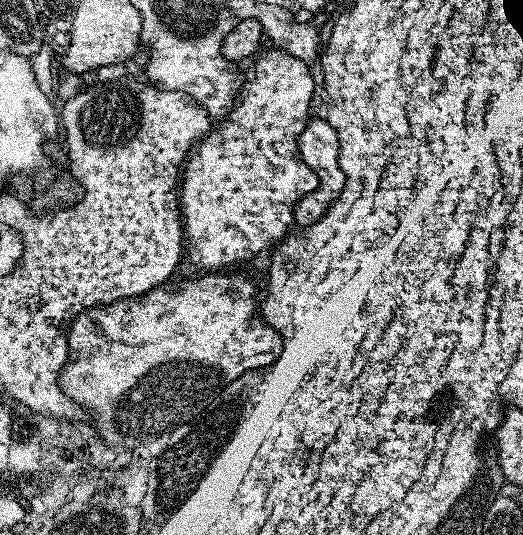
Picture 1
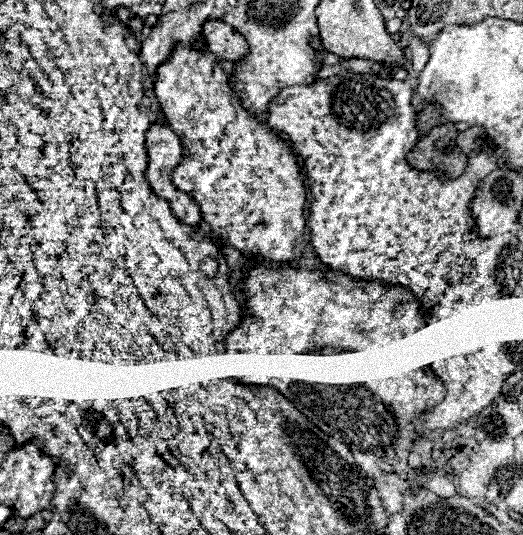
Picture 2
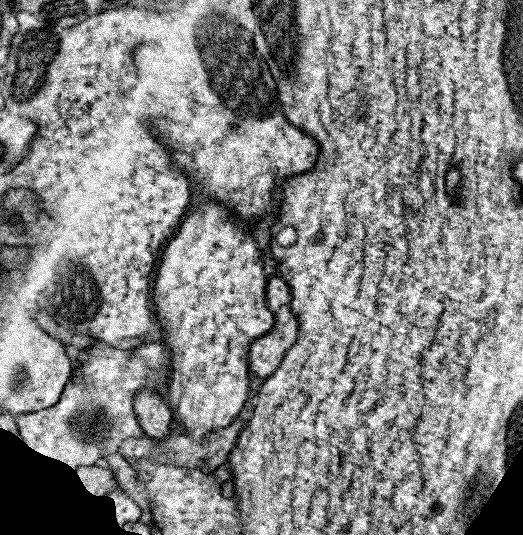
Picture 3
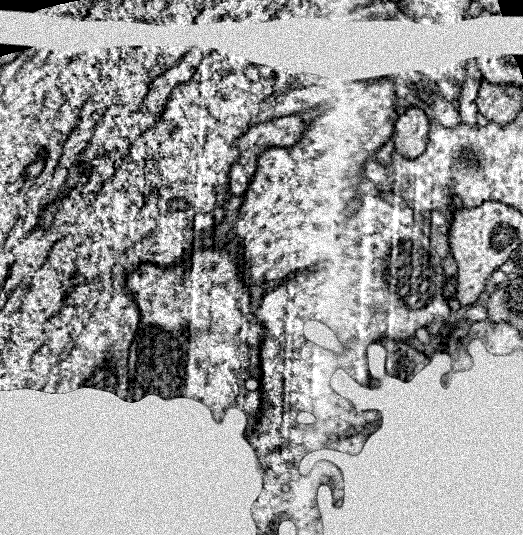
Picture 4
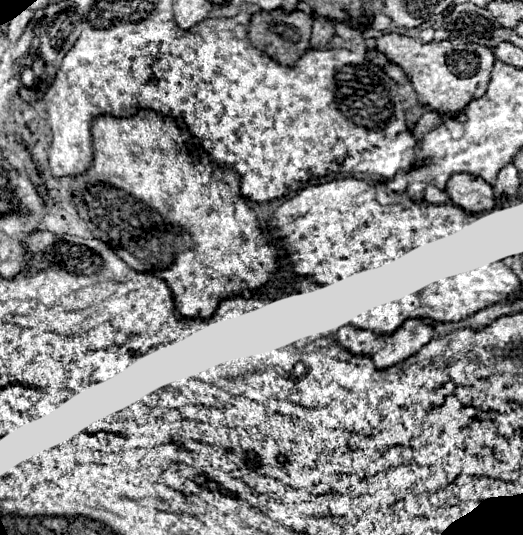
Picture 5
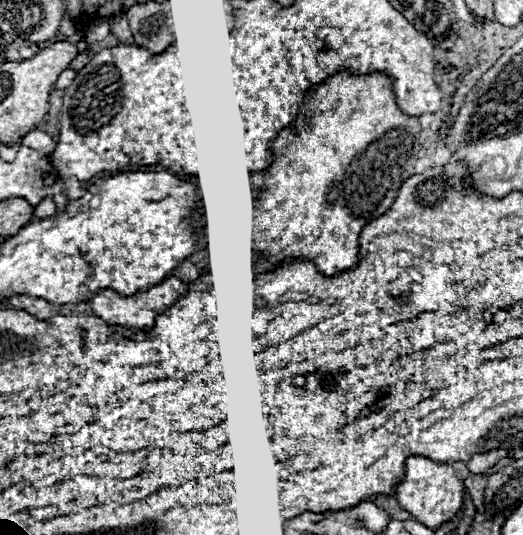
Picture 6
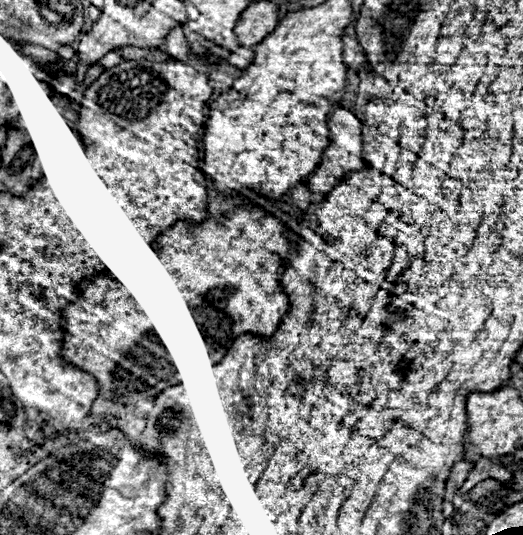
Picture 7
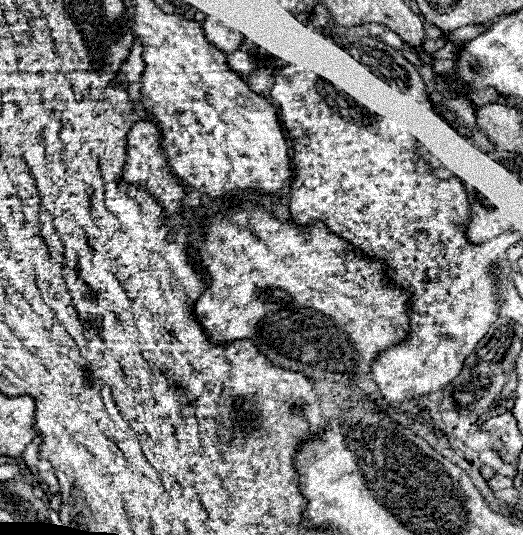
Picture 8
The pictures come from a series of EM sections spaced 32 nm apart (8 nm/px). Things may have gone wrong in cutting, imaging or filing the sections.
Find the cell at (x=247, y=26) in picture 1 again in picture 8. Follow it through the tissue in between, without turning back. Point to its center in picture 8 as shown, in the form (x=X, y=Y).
(x=222, y=30)

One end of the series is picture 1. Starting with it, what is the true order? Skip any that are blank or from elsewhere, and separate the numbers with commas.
1, 2, 3, 4, 5, 6, 7, 8

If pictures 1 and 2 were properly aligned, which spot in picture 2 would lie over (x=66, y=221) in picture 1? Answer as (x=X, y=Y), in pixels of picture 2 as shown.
(x=426, y=184)

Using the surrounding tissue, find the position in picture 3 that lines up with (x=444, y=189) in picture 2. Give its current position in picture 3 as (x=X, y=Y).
(x=40, y=187)

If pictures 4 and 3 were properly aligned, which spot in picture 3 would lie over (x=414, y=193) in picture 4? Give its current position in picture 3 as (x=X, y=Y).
(x=116, y=362)

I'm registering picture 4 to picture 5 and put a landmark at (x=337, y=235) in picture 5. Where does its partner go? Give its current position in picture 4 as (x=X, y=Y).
(x=292, y=214)

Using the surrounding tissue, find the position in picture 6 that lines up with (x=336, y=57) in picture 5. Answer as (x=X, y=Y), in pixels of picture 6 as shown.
(x=112, y=55)

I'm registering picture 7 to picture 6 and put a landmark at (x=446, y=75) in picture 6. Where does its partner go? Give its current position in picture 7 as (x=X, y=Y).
(x=49, y=422)

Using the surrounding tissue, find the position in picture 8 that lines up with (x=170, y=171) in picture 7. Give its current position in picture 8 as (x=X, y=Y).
(x=326, y=175)

